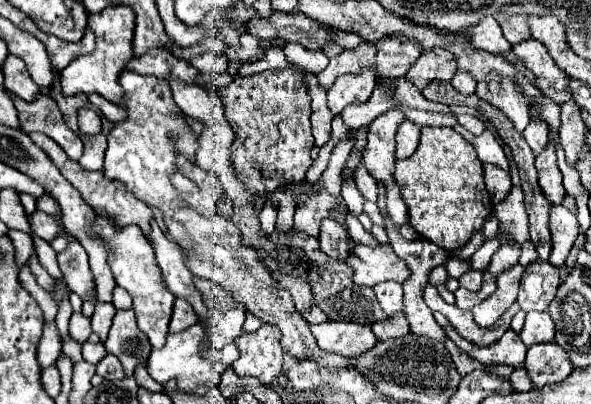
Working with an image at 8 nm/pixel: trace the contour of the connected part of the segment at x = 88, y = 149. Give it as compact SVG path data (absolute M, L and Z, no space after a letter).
M103 118L103 130L95 136L81 136L83 140L83 156L79 158L79 164L87 170L103 170L103 158L107 148L107 134L111 132L113 122Z

